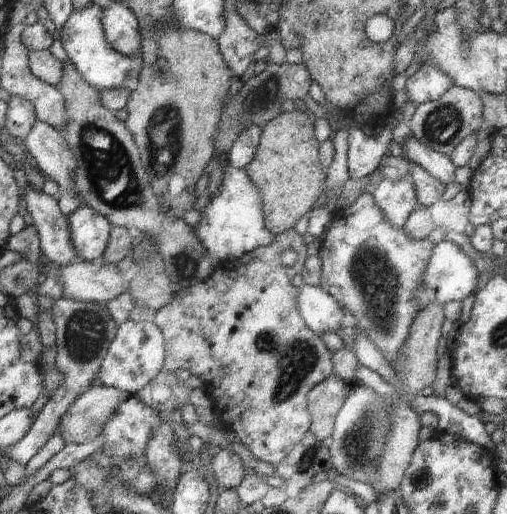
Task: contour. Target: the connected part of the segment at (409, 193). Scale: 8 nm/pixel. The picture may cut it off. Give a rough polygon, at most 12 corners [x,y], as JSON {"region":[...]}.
{"region":[[411,172],[383,179],[373,192],[392,226],[403,228],[417,206]]}

